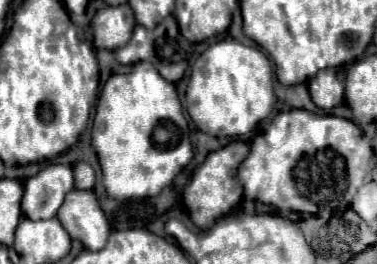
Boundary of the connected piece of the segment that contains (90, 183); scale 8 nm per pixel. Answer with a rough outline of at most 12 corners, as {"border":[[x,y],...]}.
{"border":[[90,163],[74,165],[76,189],[94,187],[94,169]]}

